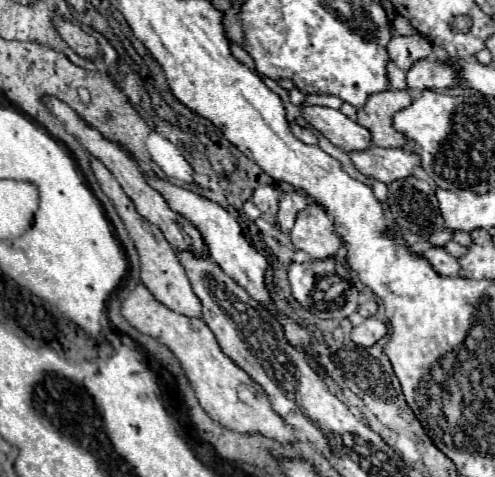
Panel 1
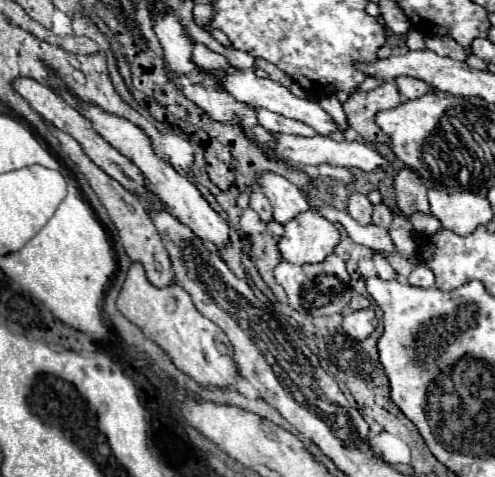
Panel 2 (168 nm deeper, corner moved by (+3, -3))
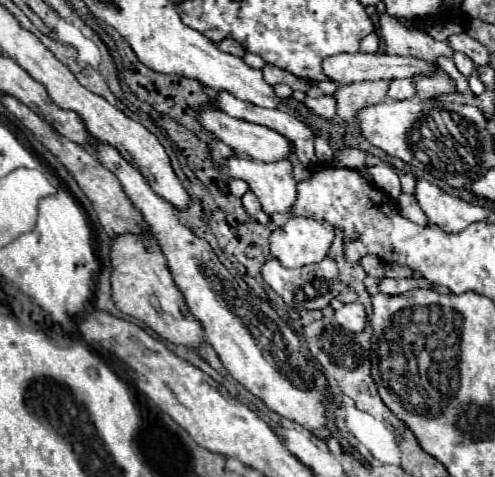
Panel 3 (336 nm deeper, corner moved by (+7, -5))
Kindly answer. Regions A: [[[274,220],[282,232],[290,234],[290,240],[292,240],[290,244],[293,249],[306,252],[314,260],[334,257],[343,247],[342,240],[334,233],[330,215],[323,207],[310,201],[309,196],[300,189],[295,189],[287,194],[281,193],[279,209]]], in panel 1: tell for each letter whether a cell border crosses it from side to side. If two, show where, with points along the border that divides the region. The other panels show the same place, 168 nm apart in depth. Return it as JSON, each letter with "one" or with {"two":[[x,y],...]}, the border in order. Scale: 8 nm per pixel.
{"A":{"two":[[310,202],[297,214],[289,232]]}}

